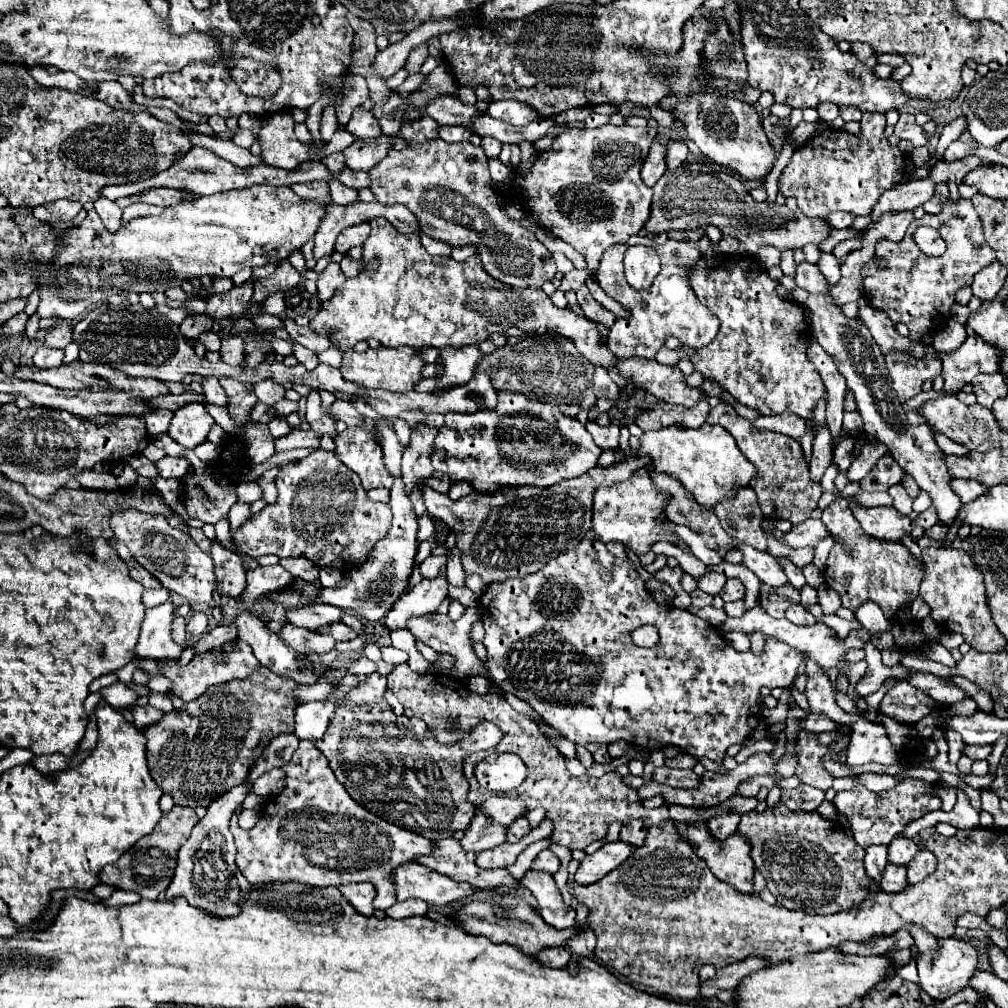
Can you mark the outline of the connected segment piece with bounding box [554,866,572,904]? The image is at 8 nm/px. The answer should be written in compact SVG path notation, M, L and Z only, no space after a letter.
M560 866L560 870L554 874L554 880L556 880L556 884L558 884L558 888L560 888L562 896L564 896L564 902L566 902L566 904L570 904L570 902L572 902L572 896L570 896L568 886L566 886L566 880L568 880L568 868Z

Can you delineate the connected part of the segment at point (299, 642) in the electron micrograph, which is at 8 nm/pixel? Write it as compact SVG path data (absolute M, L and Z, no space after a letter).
M286 622L278 634L280 638L284 638L286 646L292 646L292 650L296 650L298 654L306 654L306 656L330 652L336 644L336 640L332 640L326 634L308 632L306 628L296 628L290 622Z

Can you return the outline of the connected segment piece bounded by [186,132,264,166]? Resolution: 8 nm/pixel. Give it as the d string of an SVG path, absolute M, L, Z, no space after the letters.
M186 132L188 138L192 138L194 146L204 146L210 148L216 156L222 156L224 160L236 164L236 166L258 166L264 164L264 160L260 160L258 156L254 156L250 150L236 146L232 140L220 140L220 138L210 138L198 132Z

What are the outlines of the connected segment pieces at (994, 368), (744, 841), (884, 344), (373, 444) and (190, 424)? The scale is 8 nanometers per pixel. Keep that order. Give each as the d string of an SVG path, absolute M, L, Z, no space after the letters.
M970 336L966 342L952 354L940 354L942 360L942 378L944 394L958 394L964 384L980 372L998 372L998 350L990 348L984 340Z
M674 822L676 830L690 842L690 846L694 846L698 858L702 858L708 868L712 870L712 874L716 874L720 880L728 882L730 886L734 886L740 892L752 894L752 878L754 878L754 862L750 858L750 842L748 838L744 838L742 834L730 834L724 842L714 842L712 834L708 834L708 822L692 822L692 826L680 826L680 822Z
M866 298L858 300L856 320L862 322L872 332L882 354L888 354L892 350L908 350L912 356L918 356L918 358L924 354L924 348L920 344L912 344L908 338L900 336L894 330L892 320L882 310L876 310Z
M364 418L364 426L360 428L348 428L346 432L336 436L336 454L338 458L354 470L362 486L366 490L372 488L390 488L394 478L384 468L384 454L380 444L372 438L374 422L370 418Z
M202 402L186 404L184 408L174 412L168 434L186 448L196 448L208 436L208 432L216 426L216 420L208 414Z

